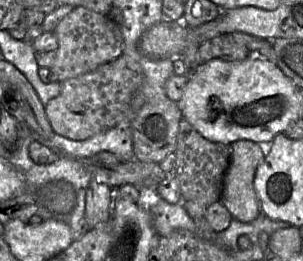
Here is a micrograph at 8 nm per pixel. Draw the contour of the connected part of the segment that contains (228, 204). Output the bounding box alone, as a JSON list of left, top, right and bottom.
[220,140,267,223]

